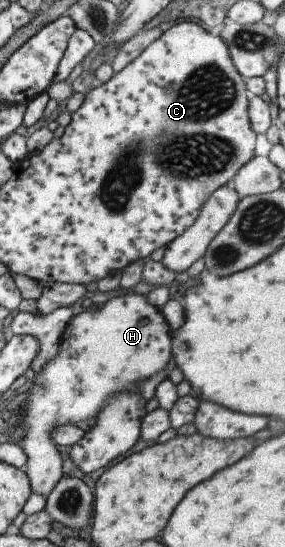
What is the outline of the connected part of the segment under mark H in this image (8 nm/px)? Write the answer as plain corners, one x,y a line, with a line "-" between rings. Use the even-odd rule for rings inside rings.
133,290
113,297
101,307
90,308
73,317
62,334
58,355
46,365
41,375
36,375
28,399
20,406
23,409
22,414
25,415
21,427
26,431
20,446
28,456
24,470
32,492
47,498
61,477
65,476
61,454
55,448
55,442
50,435
55,427
76,425
77,422
85,422
91,418
96,420
102,404
119,391
135,391
141,395
135,387
135,382
145,380
166,368
171,354
171,330
163,313
160,308
153,306
145,295
137,294

